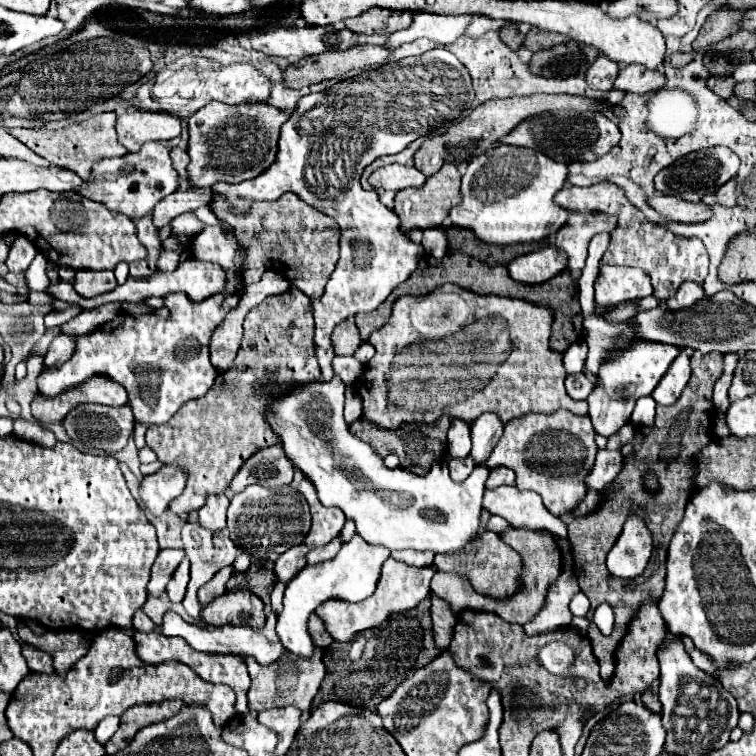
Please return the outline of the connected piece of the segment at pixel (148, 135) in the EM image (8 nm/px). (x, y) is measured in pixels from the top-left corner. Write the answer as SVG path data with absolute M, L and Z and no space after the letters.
M134 110L118 116L116 132L118 132L118 142L128 152L136 152L146 142L172 140L180 136L180 120L170 114Z

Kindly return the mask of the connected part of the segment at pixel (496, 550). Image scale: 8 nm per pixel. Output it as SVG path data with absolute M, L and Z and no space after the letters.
M482 530L474 546L468 546L462 552L436 554L434 568L440 572L458 572L472 584L476 592L486 596L512 596L518 592L518 580L522 580L522 558L518 558L518 552L502 542L500 534L492 530Z

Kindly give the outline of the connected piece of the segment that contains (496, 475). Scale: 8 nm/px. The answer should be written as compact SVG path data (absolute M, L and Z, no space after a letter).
M504 466L492 468L490 476L486 480L486 488L498 488L502 484L514 484L514 478L516 478L516 474L510 468L504 468Z

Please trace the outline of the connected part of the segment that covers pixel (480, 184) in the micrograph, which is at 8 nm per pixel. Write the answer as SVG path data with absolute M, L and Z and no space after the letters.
M500 144L468 164L460 186L462 202L450 210L452 226L472 230L476 238L494 246L538 242L556 234L568 220L568 212L552 200L566 176L566 164L554 162L542 152Z

